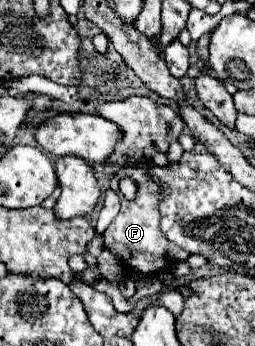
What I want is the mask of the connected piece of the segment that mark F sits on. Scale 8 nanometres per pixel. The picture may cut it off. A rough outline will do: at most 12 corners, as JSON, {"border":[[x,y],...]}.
{"border":[[137,182],[135,200],[103,232],[125,266],[143,274],[173,268],[189,252],[161,234],[159,194]]}

